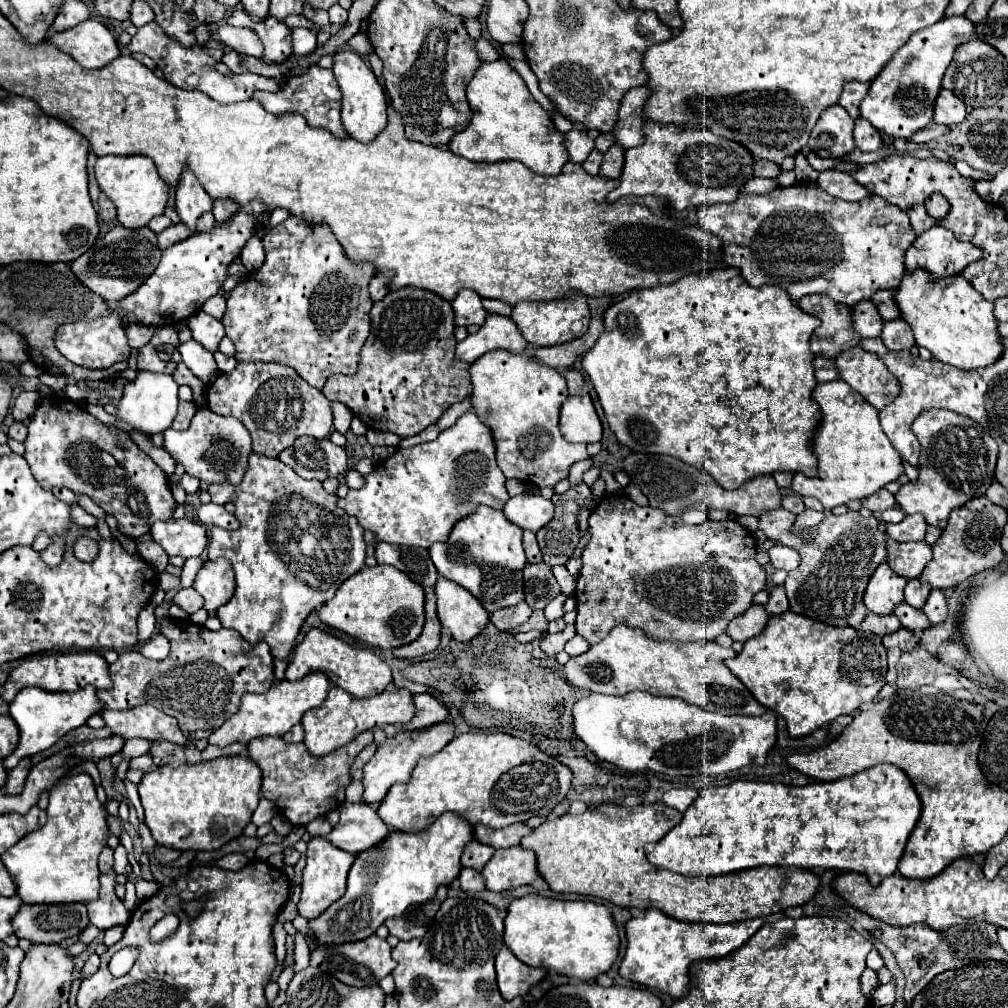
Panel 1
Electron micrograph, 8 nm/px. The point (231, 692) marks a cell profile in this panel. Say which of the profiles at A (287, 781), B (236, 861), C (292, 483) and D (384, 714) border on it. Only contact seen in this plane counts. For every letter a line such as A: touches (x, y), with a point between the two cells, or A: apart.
A: apart
B: apart
C: touches (250, 643)
D: apart

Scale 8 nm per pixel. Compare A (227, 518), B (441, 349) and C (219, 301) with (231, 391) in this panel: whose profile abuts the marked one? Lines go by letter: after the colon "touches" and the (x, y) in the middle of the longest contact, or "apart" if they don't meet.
A: apart
B: touches (325, 396)
C: apart

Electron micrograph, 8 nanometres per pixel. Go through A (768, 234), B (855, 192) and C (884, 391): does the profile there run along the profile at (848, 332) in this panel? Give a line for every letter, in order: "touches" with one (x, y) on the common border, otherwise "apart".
A: touches (827, 296)
B: apart
C: touches (846, 350)

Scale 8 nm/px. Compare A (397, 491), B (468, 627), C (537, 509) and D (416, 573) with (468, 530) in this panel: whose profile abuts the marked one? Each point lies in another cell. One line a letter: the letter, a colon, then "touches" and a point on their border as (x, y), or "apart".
A: touches (464, 518)
B: touches (467, 590)
C: touches (511, 521)
D: touches (433, 562)

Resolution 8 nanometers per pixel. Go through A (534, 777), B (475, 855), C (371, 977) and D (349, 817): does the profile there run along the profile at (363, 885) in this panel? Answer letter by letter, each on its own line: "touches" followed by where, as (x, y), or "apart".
A: touches (435, 820)
B: touches (463, 851)
C: touches (343, 942)
D: touches (375, 845)

